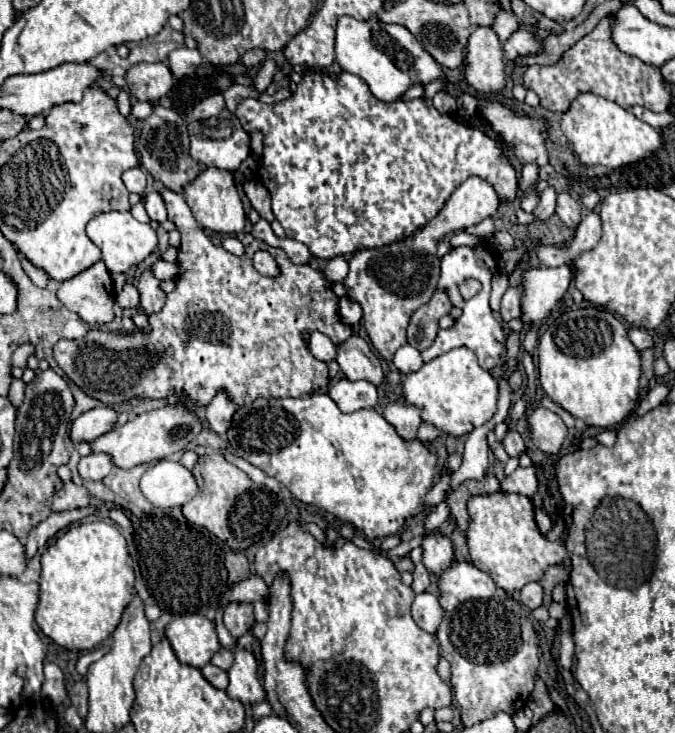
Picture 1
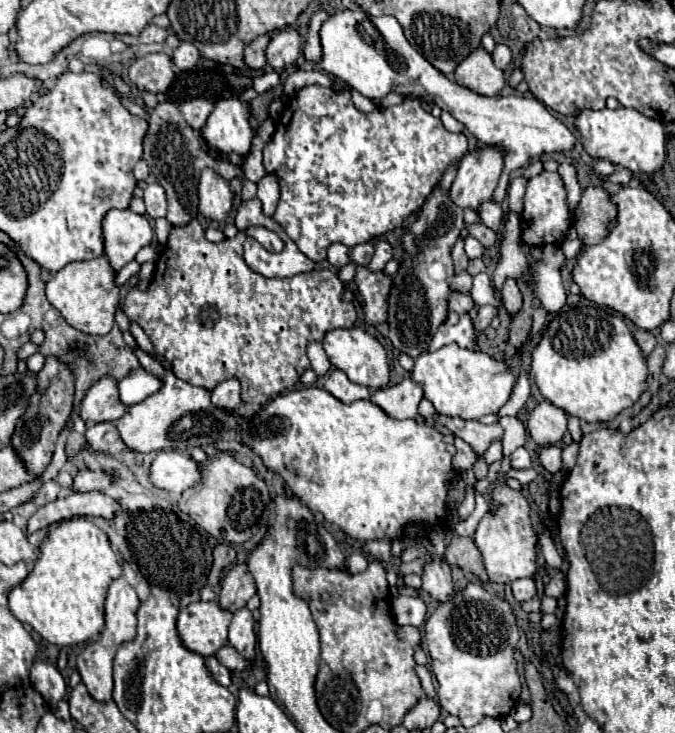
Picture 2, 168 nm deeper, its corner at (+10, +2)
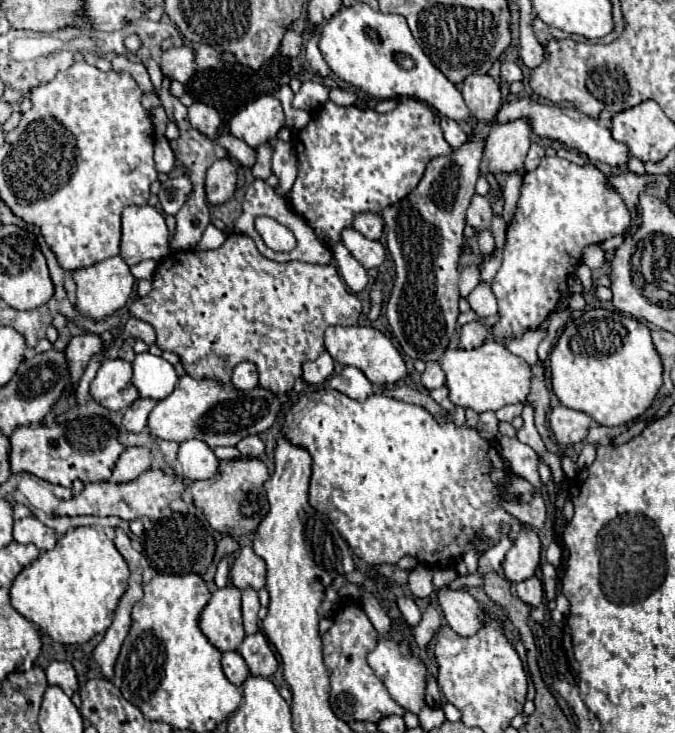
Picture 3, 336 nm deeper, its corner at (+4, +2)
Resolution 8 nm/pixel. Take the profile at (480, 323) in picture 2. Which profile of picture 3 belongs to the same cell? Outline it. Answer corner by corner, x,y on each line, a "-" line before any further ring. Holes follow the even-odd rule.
478,318
470,324
460,326
458,348
478,348
484,344
486,336
488,336
488,328
484,326
484,318

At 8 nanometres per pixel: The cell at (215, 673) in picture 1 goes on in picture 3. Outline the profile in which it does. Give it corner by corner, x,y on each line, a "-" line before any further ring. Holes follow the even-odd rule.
224,652
222,654
222,668
226,678
234,684
234,686
242,686
242,682
248,678
248,666
244,662
244,658
240,658
240,654
236,652

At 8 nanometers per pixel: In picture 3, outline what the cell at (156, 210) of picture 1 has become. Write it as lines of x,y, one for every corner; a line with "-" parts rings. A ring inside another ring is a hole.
176,176
176,178
168,178
166,182
162,182
158,200
160,200
164,214
174,216
180,210
180,206
186,202
190,190
192,190
192,184
190,184
188,176

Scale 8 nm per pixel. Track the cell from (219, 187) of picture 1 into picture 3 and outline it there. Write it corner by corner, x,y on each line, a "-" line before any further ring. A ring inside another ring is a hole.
230,160
214,162
206,172
206,200
208,204
224,204
236,190
236,166

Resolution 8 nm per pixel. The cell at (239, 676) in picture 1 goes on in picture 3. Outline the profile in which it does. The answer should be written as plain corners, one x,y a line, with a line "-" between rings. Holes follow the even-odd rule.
248,588
242,590
242,618
244,618
244,630
246,634
256,634
258,632
258,594
256,590

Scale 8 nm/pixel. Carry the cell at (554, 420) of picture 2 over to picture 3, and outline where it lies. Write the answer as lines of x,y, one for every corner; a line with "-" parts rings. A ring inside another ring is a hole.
556,406
548,414
548,426
552,430
554,440
560,446
568,446
584,440
588,434
590,422
592,422
590,416
566,406

